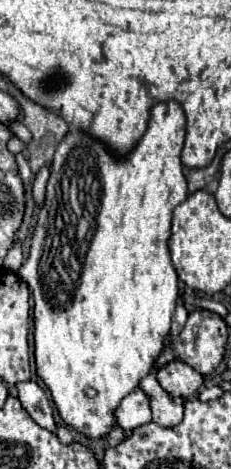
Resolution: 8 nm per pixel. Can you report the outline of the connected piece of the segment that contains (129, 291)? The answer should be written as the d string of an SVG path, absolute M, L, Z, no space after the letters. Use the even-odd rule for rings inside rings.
M172 100L170 102L160 102L152 108L146 134L136 144L136 148L124 158L114 158L110 154L110 150L106 150L100 142L96 142L94 138L86 136L84 132L72 128L70 134L56 148L54 162L52 162L52 174L50 174L50 180L48 180L48 194L46 194L46 202L44 202L44 206L40 210L40 216L38 216L38 226L36 226L36 232L34 232L34 238L32 238L30 258L18 270L18 276L28 284L28 288L32 288L32 298L34 298L36 372L42 378L42 382L48 386L50 396L52 396L52 400L58 408L60 418L70 428L74 428L80 434L84 434L88 438L94 438L94 440L104 438L116 426L116 408L120 406L122 398L132 394L140 386L140 380L152 370L152 364L156 362L160 350L164 348L164 342L166 342L168 332L170 332L172 314L174 314L174 308L176 308L176 302L178 302L178 276L176 276L176 270L172 266L168 242L170 242L170 234L172 234L170 232L172 210L180 202L184 202L184 198L188 196L186 180L184 180L182 166L180 166L180 152L182 152L182 146L184 146L184 136L186 136L186 116L184 116L182 106L178 102L172 102ZM50 290L68 290L66 296L64 296L62 306L54 304L50 300ZM88 388L96 390L96 398L100 398L100 402L92 402L92 398L86 396Z

